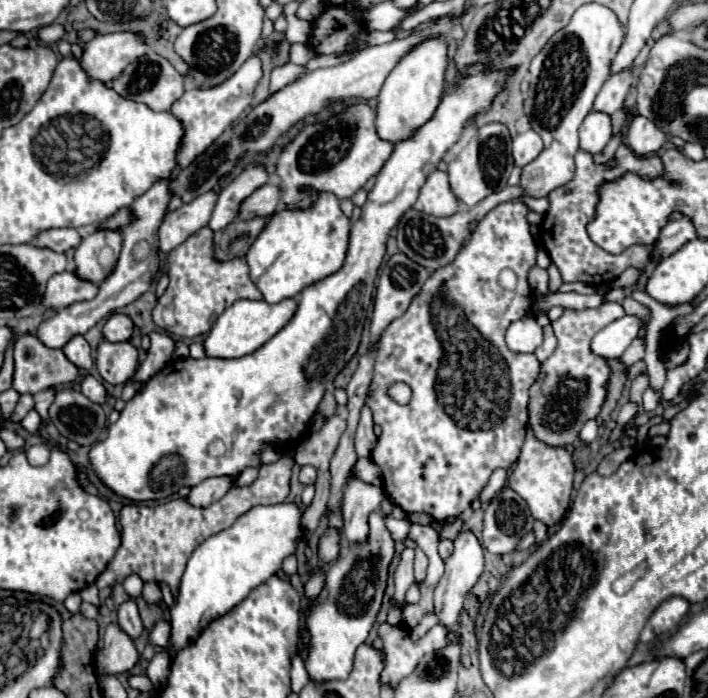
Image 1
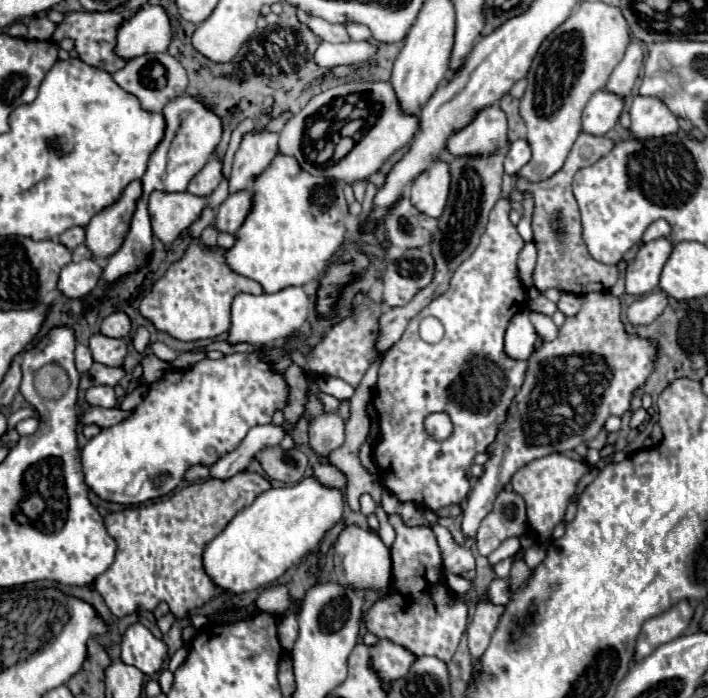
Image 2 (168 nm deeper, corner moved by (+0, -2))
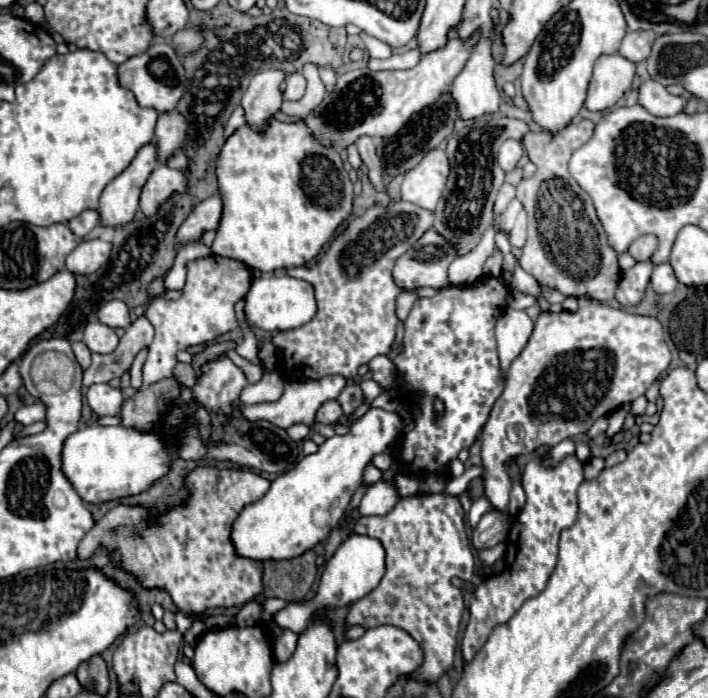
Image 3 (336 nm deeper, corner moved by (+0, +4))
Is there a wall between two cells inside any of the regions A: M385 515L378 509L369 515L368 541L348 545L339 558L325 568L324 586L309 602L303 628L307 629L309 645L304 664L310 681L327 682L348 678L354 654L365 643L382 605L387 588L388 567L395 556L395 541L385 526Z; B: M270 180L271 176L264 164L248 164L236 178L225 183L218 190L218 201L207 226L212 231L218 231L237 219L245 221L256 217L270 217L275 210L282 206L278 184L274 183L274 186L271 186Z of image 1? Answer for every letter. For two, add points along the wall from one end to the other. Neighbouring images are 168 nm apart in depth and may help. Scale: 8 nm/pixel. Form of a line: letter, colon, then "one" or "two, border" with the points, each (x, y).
A: one
B: two, border (269, 182), (267, 181), (257, 187), (239, 204), (239, 208), (236, 211), (237, 218)

